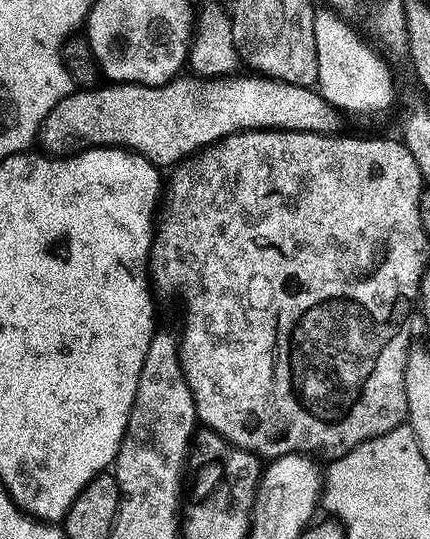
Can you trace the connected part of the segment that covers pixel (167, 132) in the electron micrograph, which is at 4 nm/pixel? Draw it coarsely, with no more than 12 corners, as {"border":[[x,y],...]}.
{"border":[[176,76],[67,94],[38,141],[156,168],[245,130],[338,135],[318,89]]}

